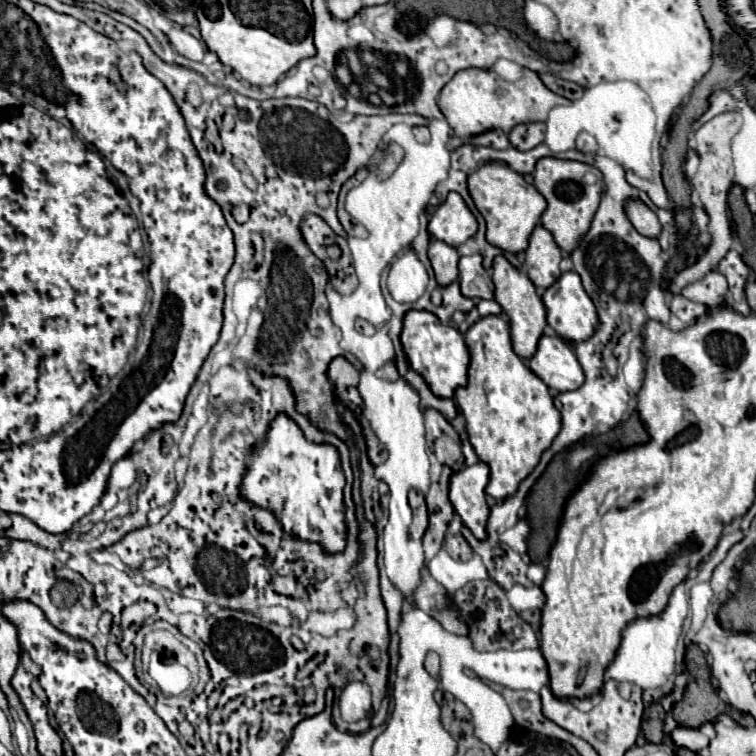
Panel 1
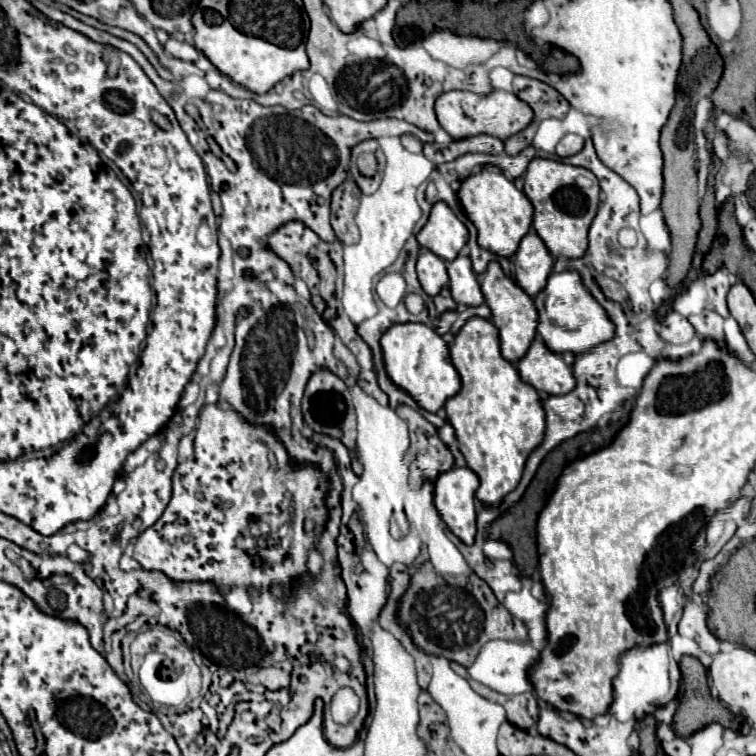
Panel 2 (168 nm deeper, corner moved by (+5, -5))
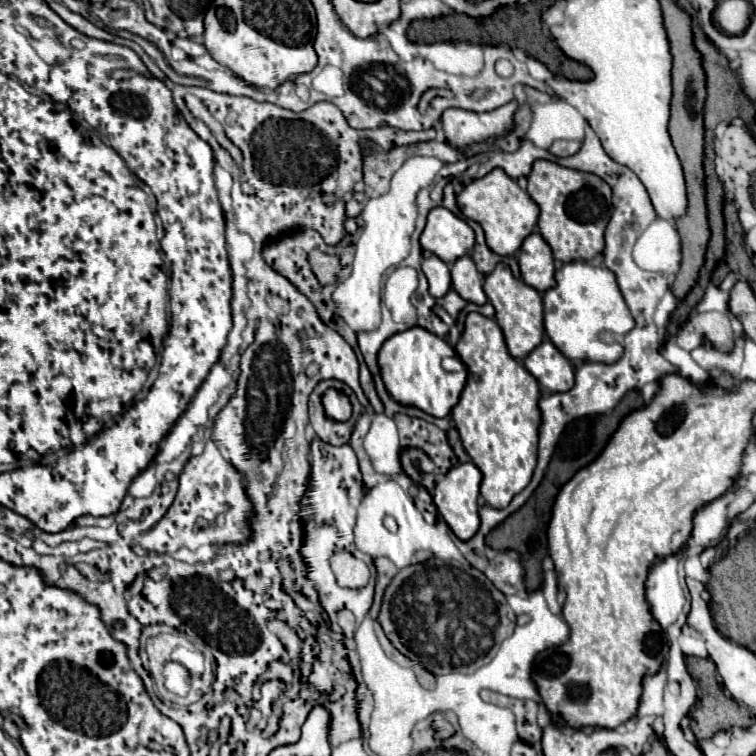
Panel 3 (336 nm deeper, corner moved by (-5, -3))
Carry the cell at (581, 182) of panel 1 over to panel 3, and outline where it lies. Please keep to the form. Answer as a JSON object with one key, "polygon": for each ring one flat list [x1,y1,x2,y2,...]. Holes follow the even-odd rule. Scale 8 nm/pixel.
{"polygon":[[540,159,532,165,532,173,528,175,528,195,538,203,540,207,540,219,538,219,538,231,546,239,546,243,552,247,554,257,570,263,578,259,592,259,604,249,604,229,610,221,612,215,612,189,608,187,606,181,602,181,594,173,584,173,576,169,562,167,558,163]]}

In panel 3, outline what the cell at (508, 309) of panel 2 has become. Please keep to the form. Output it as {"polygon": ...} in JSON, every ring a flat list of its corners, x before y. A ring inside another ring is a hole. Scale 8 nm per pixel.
{"polygon":[[498,263,496,269,490,275,486,275,484,291,488,295,488,301,496,309,496,321,502,327,510,355,516,359,524,359,542,343,544,337,544,307,540,293,528,287,524,281,516,279,506,263]]}

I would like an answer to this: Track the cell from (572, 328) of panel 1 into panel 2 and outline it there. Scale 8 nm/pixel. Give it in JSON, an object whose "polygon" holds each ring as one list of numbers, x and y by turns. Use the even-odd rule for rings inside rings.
{"polygon":[[562,271,562,273,552,273,548,277,548,283,544,291,540,291,534,299,536,309,538,309,538,335,542,337,544,345,550,351,556,353,572,353,580,355,584,351,590,351,592,347,612,339,614,335,614,323,608,319,608,313,592,293,582,285,582,279,576,271]]}

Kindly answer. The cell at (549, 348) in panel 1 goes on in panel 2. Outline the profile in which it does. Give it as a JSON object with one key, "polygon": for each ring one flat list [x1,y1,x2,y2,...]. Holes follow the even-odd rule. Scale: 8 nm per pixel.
{"polygon":[[538,337,528,353,516,363,516,369,522,381,538,391,546,391,548,395,566,395,576,385,572,369,564,363,562,355,552,353]]}

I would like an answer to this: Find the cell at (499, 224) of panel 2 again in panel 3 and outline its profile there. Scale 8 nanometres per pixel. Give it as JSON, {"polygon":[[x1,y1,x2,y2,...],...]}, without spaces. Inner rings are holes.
{"polygon":[[494,169,482,179,472,181,458,195,458,205,468,219,482,225,488,247,498,255,514,255,520,249,522,241,536,229,540,215,540,209,532,201,532,197,524,189,520,189,518,183,504,173,504,169]]}

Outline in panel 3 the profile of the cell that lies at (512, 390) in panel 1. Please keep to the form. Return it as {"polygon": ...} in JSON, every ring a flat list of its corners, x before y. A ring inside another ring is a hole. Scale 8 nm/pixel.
{"polygon":[[470,313,466,317,466,329,456,345,456,353,468,369,468,381,460,395,458,405,452,409,452,419,460,433,466,453,472,457,472,463,484,475,480,483,480,495,486,499,488,505,496,509,504,509,512,501,512,497,518,495,530,483,536,467,538,433,542,423,542,413,538,407,540,385,534,379,534,375,530,375,528,369,508,353,502,329,496,323,496,319,488,319,480,313]]}

